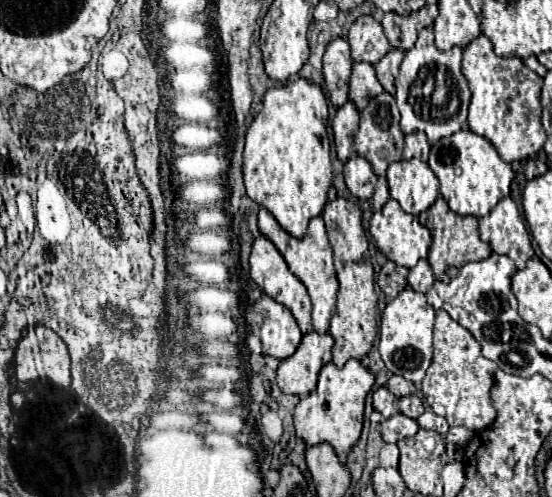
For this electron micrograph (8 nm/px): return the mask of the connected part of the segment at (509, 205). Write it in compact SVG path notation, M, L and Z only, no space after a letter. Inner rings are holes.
M502 198L488 216L482 216L480 218L480 238L484 242L488 242L494 252L510 256L520 270L534 256L534 248L532 248L532 242L530 242L530 234L526 230L526 224L522 222L520 210L518 210L518 206L516 206L516 202L512 198Z

